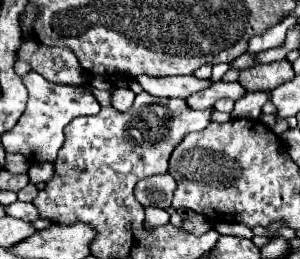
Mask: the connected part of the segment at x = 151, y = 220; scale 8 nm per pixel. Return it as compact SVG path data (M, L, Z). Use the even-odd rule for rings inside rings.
M146 208L146 222L144 226L154 230L156 226L166 226L170 222L170 216L166 210L160 210L160 208Z

